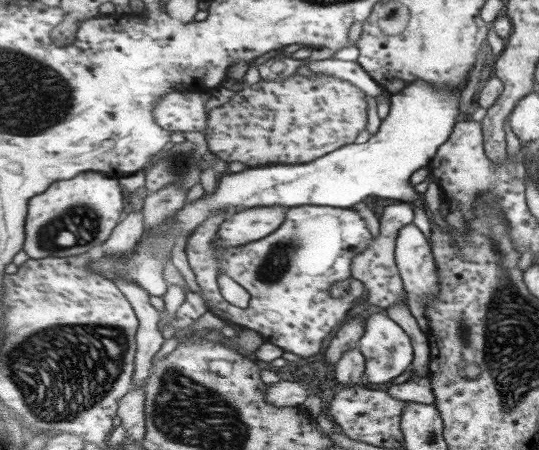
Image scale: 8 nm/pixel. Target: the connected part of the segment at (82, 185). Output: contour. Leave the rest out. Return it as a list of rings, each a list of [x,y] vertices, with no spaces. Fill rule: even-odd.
[[[82,173],[76,179],[64,179],[60,183],[53,183],[46,193],[31,199],[27,215],[27,239],[24,251],[32,259],[51,257],[65,258],[88,253],[92,247],[98,247],[111,238],[112,232],[121,222],[124,211],[124,188],[120,186],[118,177],[106,177],[105,173]]]

